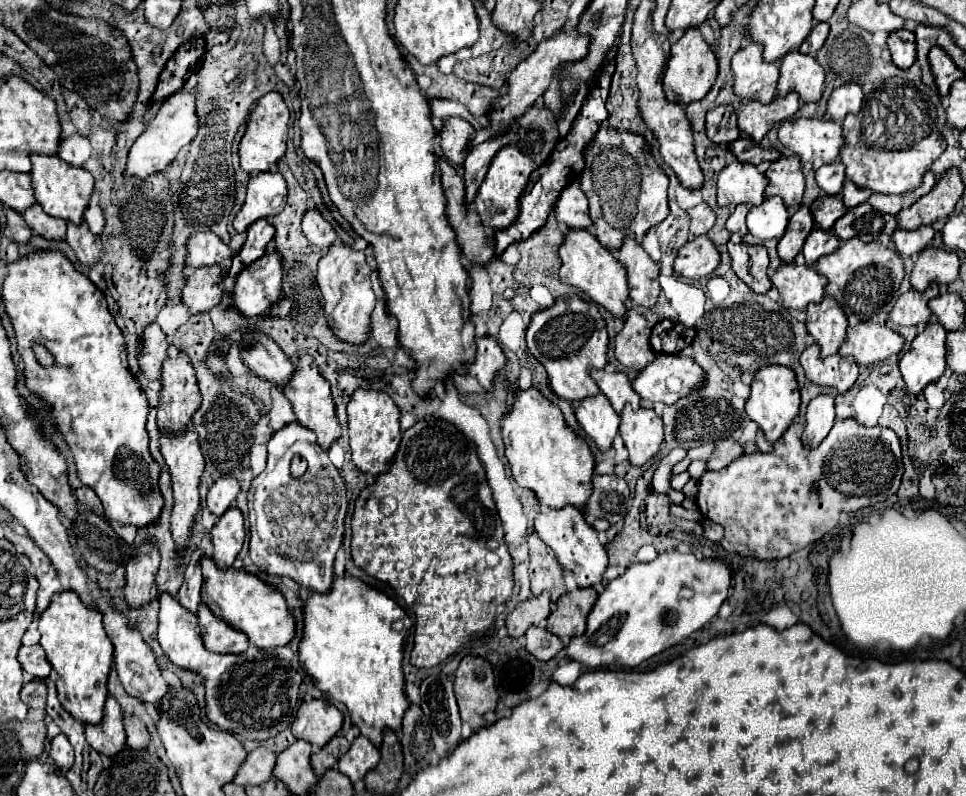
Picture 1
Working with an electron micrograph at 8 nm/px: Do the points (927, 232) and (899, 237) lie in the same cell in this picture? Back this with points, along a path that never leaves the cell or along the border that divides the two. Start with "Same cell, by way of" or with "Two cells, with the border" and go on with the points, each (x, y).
Same cell, by way of (920, 243), (901, 246)

